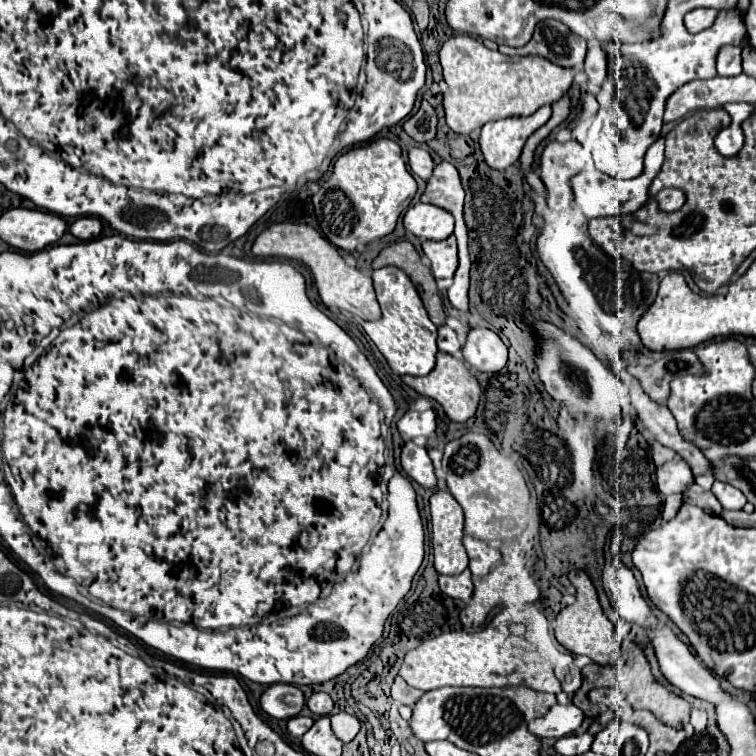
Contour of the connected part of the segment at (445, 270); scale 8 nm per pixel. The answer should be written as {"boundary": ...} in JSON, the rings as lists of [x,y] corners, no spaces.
{"boundary":[[[450,235],[442,241],[422,241],[422,251],[432,263],[432,275],[436,279],[452,279],[458,267],[456,237]]]}

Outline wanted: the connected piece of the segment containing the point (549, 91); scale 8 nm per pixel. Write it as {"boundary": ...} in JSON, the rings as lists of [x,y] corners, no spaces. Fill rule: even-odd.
{"boundary":[[[470,35],[450,37],[438,51],[442,75],[448,85],[442,105],[446,113],[446,125],[454,133],[468,135],[488,121],[506,117],[526,117],[536,113],[542,105],[558,101],[568,93],[574,69],[562,69],[546,61],[544,57],[508,57],[500,51],[486,49]]]}

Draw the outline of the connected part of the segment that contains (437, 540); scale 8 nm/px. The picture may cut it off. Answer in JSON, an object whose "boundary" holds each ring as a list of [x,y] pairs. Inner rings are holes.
{"boundary":[[[436,491],[430,497],[432,549],[434,565],[442,575],[458,575],[468,567],[468,555],[462,545],[464,513],[448,491]]]}

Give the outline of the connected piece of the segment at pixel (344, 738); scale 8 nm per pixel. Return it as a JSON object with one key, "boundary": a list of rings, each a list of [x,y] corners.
{"boundary":[[[346,711],[336,713],[330,719],[332,719],[332,731],[342,743],[350,743],[360,731],[360,721],[354,715],[348,715]]]}

